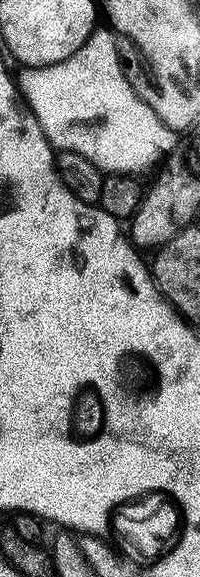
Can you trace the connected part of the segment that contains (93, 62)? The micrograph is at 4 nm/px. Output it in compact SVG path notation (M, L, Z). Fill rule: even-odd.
M99 25L91 36L65 61L57 61L44 67L23 67L17 75L19 94L28 111L37 117L37 125L41 125L41 133L51 142L56 152L68 151L81 153L85 161L93 161L97 169L111 175L139 177L142 171L158 168L176 150L177 133L133 89L127 80L127 70L123 68L123 59L117 49L115 34L110 26Z

